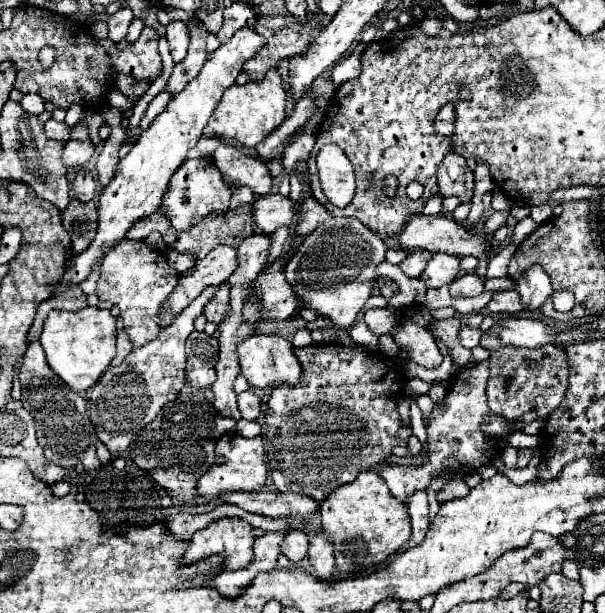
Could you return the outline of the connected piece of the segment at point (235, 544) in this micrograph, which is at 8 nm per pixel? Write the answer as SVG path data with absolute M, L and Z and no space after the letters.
M220 518L216 522L210 522L206 528L194 532L194 536L188 542L188 550L182 556L182 564L190 566L190 564L196 564L200 560L206 560L206 558L218 554L224 558L224 562L220 564L218 570L212 572L214 576L224 572L224 570L236 570L236 568L248 566L248 562L252 560L252 542L254 542L252 526L246 520L242 520L242 518Z

